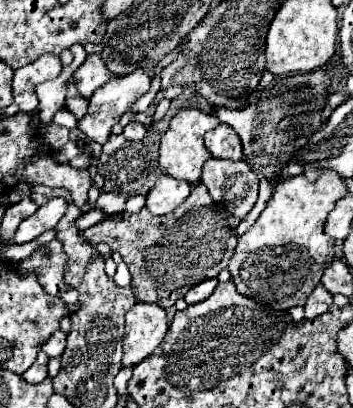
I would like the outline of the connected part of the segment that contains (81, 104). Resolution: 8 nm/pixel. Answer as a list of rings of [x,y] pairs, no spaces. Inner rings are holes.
[[[69,81],[69,85],[67,85],[67,101],[65,101],[65,107],[67,107],[67,111],[71,111],[77,119],[81,119],[81,117],[87,113],[87,99],[83,99],[83,97],[77,93],[77,87],[73,85],[73,81]]]

